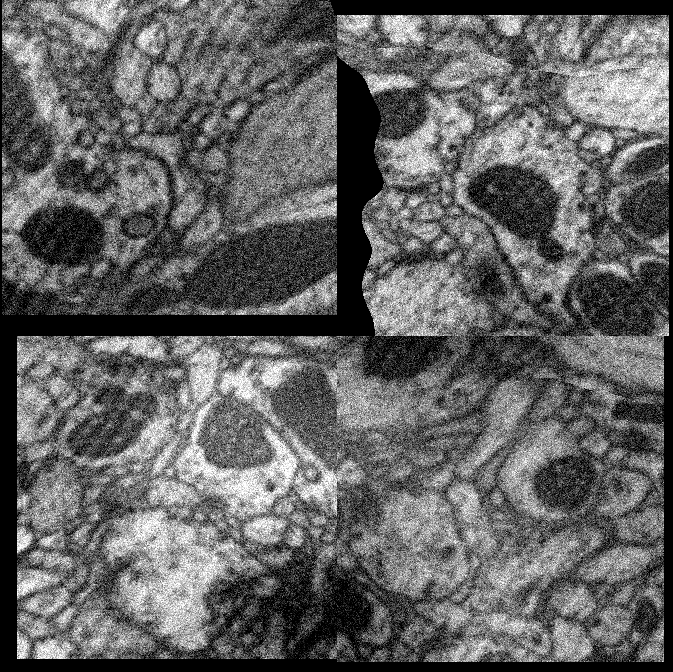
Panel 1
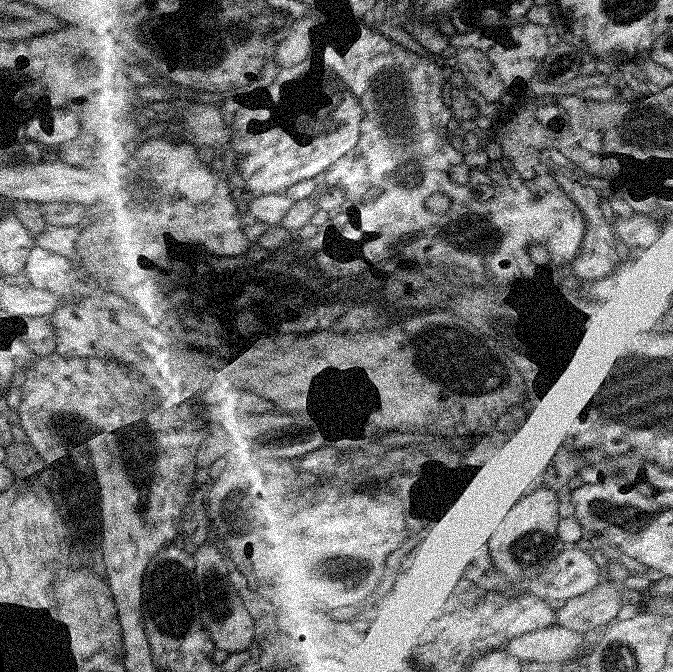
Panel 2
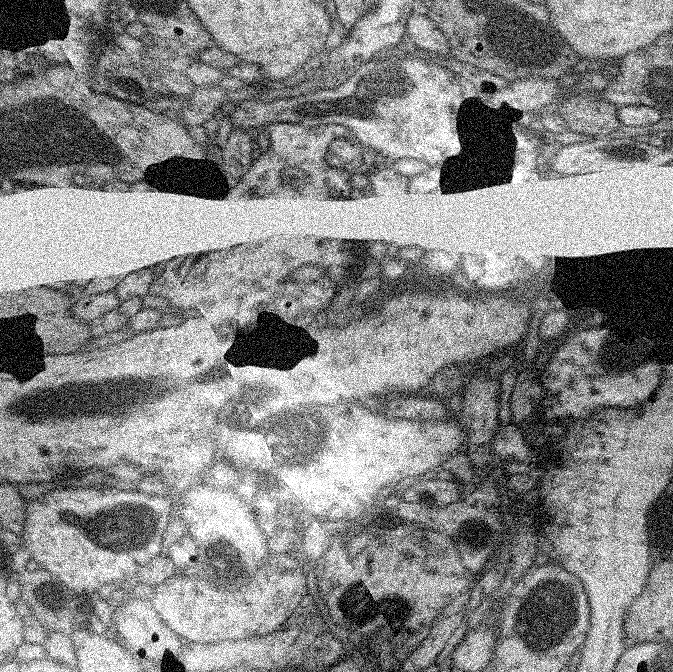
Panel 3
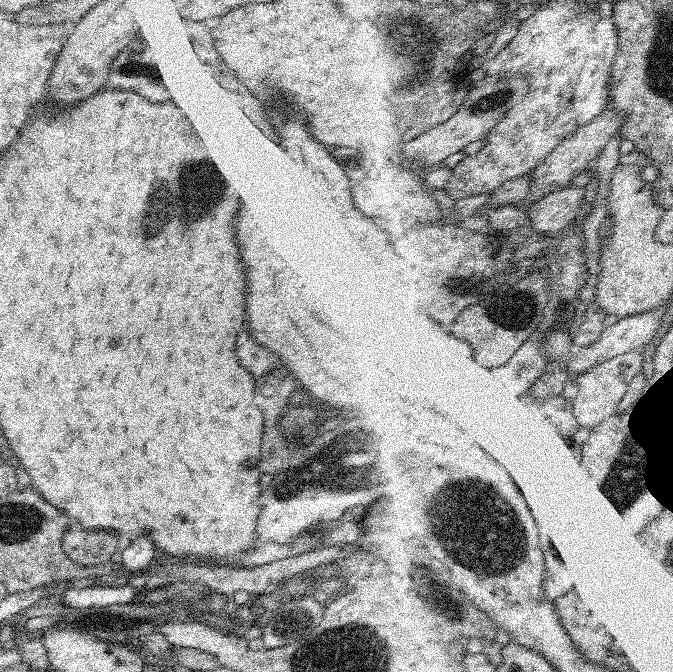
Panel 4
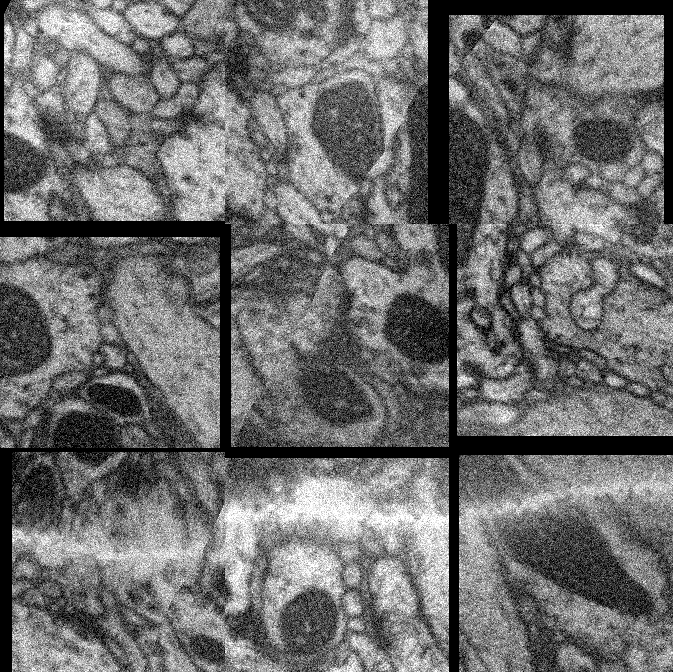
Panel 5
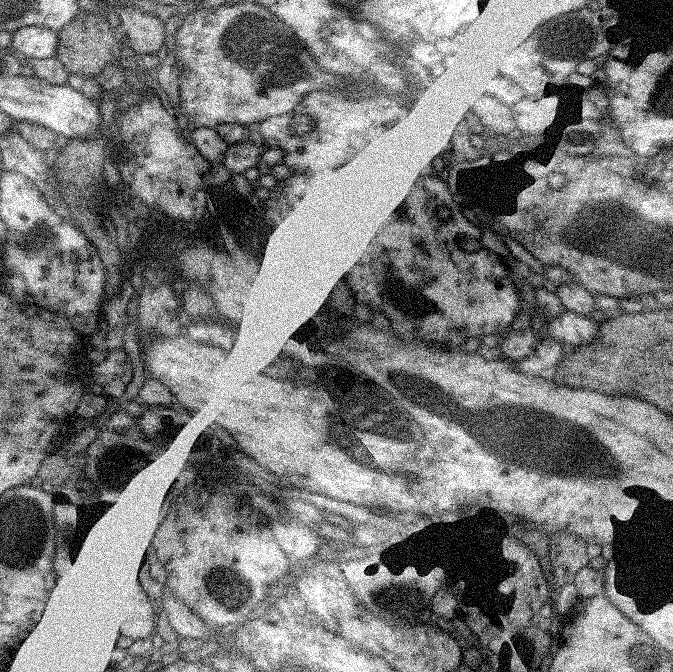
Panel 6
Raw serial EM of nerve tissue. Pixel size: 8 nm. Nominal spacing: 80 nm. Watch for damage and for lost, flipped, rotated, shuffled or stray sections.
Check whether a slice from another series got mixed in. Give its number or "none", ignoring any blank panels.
4

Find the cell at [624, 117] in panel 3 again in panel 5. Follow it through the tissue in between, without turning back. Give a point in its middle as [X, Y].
[151, 22]

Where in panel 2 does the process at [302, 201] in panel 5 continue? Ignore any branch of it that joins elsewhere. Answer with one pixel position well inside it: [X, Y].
[273, 209]

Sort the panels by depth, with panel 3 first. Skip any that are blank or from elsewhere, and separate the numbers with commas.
3, 6, 2, 1, 5

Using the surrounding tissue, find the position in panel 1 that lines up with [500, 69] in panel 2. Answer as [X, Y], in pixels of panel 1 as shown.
[90, 16]

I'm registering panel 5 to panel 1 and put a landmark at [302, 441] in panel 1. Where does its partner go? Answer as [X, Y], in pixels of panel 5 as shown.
[411, 165]

